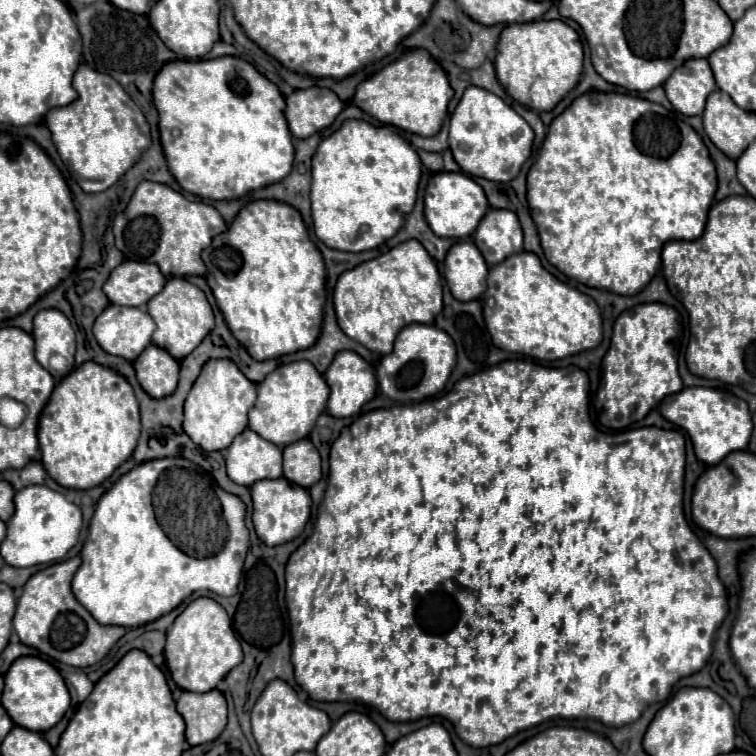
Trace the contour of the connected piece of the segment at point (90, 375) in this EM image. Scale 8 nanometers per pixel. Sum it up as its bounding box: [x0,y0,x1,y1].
[39,361,140,487]

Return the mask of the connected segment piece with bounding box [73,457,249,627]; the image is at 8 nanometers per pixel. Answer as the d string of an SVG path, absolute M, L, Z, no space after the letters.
M163 457L163 459L141 463L133 467L129 473L125 473L109 491L105 491L95 505L95 515L88 526L87 541L80 552L83 563L73 577L73 593L79 599L79 603L83 603L83 607L87 607L87 611L91 611L91 615L103 625L121 625L121 627L145 625L173 611L193 591L199 591L199 589L207 589L223 597L235 595L237 591L241 569L243 569L243 559L249 549L249 533L245 527L243 501L231 493L225 493L223 489L217 489L217 495L223 505L223 517L227 519L227 525L229 525L229 541L225 543L223 551L219 551L217 555L205 557L205 559L193 559L185 555L183 551L179 551L167 539L167 535L161 531L159 523L155 521L155 513L151 505L151 491L157 483L157 477L161 475L161 471L174 467L193 470L193 464L182 457Z

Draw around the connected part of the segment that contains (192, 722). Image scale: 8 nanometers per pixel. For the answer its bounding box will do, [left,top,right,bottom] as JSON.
[177,689,227,745]

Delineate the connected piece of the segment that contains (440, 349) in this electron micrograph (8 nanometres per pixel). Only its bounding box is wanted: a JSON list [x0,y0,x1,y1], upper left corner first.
[377,323,455,403]

